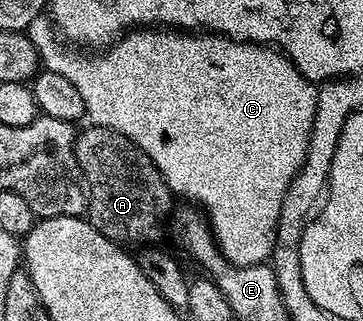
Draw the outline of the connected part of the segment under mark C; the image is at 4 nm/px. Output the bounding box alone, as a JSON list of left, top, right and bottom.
[27,16,317,266]

